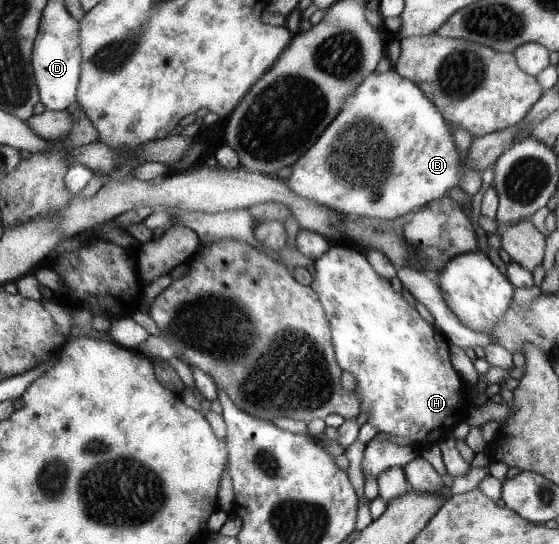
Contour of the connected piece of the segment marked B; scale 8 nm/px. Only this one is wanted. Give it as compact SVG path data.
M395 68L378 73L376 70L368 75L355 91L347 98L343 104L341 111L336 118L327 126L326 130L316 139L314 146L308 148L306 154L302 155L292 166L290 177L286 180L287 185L298 195L305 199L317 202L325 207L331 208L336 212L344 214L344 216L368 217L371 219L380 219L383 221L391 221L398 219L399 216L406 215L407 212L422 208L425 204L432 202L444 195L450 195L449 190L454 187L460 187L466 194L472 197L482 186L482 173L470 168L467 165L467 156L460 154L457 146L454 144L454 133L440 112L439 107L428 98L413 80L403 77Z

